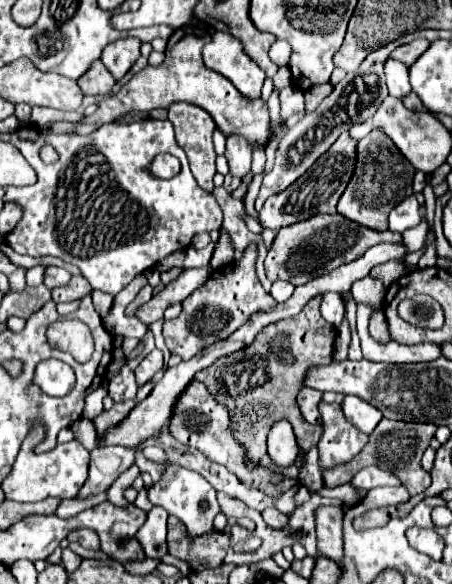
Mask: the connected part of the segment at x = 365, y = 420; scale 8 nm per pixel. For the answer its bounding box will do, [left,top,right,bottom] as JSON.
[341,396,383,434]

